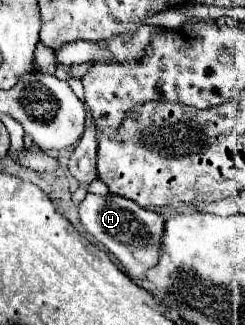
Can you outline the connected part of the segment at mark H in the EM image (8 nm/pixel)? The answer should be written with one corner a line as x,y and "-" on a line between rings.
87,194
79,206
79,220
83,228
97,240
101,242
123,266
125,270
135,278
143,280
143,274
153,262
157,262
159,254
159,242
161,242
161,230
163,230
163,218
151,210
145,210
137,206
135,202
121,198
117,194

